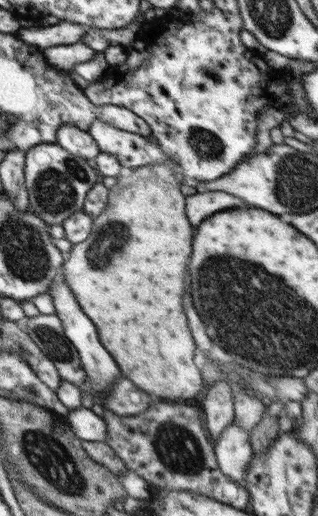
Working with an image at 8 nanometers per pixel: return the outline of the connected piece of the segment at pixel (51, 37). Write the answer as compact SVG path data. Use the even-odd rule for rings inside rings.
M60 21L55 26L21 28L16 35L27 45L38 48L44 52L52 46L63 46L77 44L81 41L84 28L80 24L70 24L67 21Z

